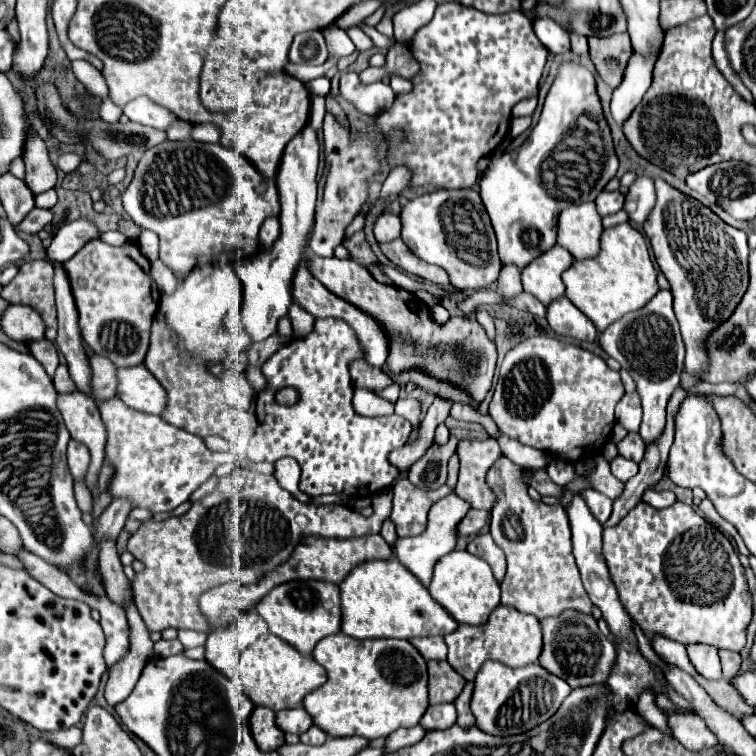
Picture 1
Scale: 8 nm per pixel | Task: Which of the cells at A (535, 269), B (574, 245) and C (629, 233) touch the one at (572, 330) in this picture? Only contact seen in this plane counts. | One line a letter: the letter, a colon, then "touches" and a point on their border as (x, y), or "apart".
A: touches (556, 299)
B: apart
C: touches (582, 312)

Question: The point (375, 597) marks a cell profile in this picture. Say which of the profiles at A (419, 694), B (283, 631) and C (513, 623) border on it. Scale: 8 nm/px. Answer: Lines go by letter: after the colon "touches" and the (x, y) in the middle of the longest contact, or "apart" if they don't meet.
A: touches (373, 638)
B: touches (340, 606)
C: touches (452, 631)

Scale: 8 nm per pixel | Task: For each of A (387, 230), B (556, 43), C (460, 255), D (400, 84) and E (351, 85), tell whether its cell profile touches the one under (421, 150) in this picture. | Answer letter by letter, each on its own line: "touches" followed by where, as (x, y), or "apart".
A: apart
B: touches (539, 39)
C: touches (451, 188)
D: touches (407, 93)
E: touches (389, 108)

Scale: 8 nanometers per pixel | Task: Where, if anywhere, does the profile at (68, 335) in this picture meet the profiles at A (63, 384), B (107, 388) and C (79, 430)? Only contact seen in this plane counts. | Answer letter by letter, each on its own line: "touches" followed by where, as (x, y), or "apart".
A: touches (71, 378)
B: touches (90, 377)
C: touches (86, 394)

